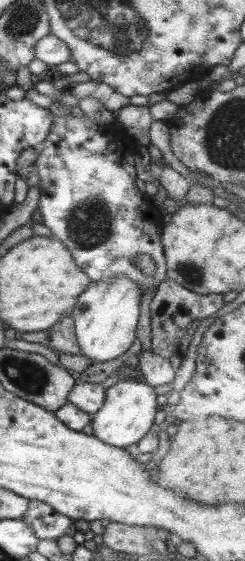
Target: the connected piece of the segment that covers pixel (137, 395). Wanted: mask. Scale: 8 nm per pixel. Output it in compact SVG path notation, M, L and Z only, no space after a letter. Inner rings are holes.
M120 377L118 383L112 385L105 391L103 406L92 415L93 436L100 439L106 445L116 448L126 448L137 445L154 423L154 415L161 408L156 402L156 392L151 385L142 380L126 381Z

